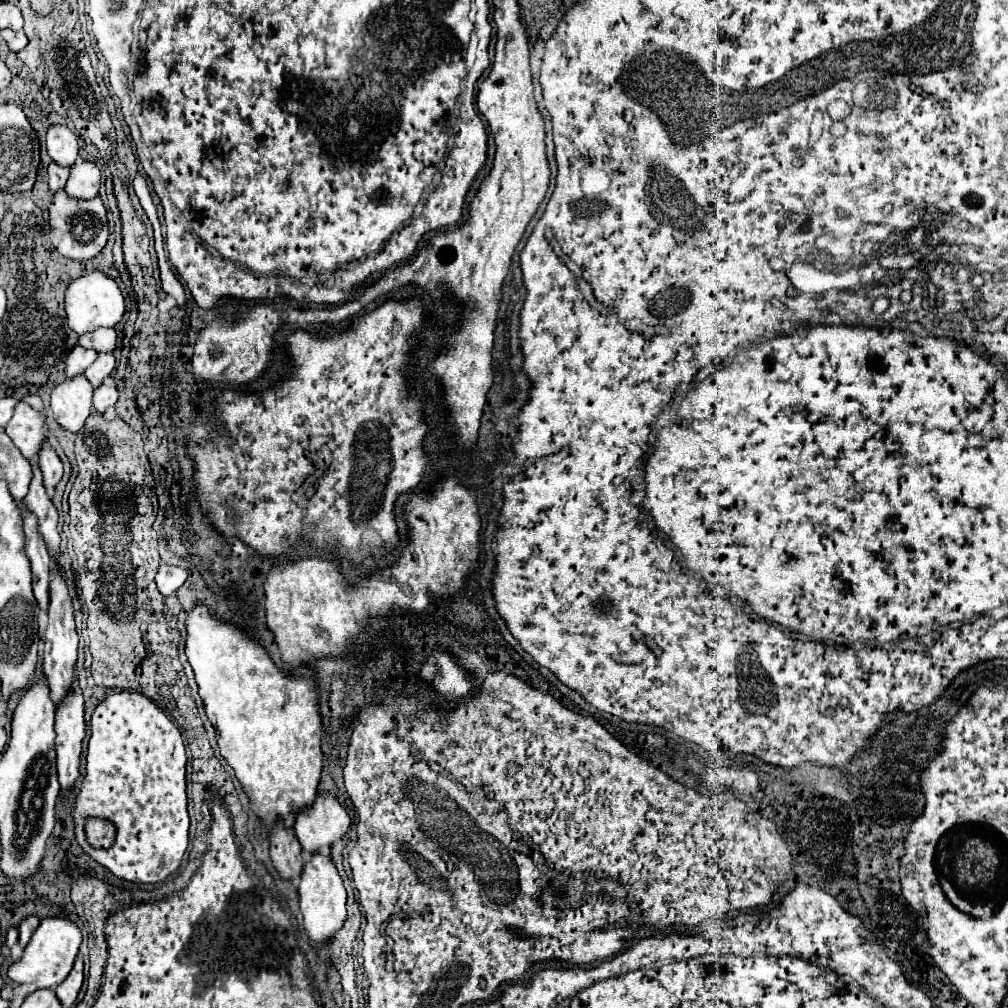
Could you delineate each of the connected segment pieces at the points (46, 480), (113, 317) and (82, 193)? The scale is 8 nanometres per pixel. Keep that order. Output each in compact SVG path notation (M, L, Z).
M45 443L43 449L39 451L39 467L43 471L43 485L47 491L53 491L57 487L57 483L63 477L63 463L59 461L55 449Z
M93 271L93 273L87 273L87 275L71 281L71 285L67 287L65 313L67 313L69 327L77 335L83 335L83 333L95 331L97 327L115 327L125 313L125 299L123 299L117 283L111 277L103 275L101 271Z
M81 157L71 167L71 175L67 179L65 193L71 199L95 199L101 187L101 171L95 163L83 161Z

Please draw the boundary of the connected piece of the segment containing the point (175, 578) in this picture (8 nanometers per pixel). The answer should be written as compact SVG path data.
M161 565L157 575L155 575L155 585L161 591L161 595L169 597L175 595L175 591L185 583L187 571L175 565Z

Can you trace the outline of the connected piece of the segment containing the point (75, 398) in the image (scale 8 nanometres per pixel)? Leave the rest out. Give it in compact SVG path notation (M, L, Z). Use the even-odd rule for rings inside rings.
M83 375L65 379L61 385L57 385L51 393L51 411L55 421L63 429L77 433L91 415L93 391L93 385Z

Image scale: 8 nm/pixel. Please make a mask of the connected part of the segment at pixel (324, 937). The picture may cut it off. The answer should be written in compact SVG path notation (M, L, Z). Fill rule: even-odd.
M313 853L307 857L299 881L299 903L301 903L301 913L305 919L305 931L313 943L327 943L331 935L341 929L345 921L345 901L347 901L347 891L343 887L343 879L335 869L335 863L331 861L329 855L323 853Z

